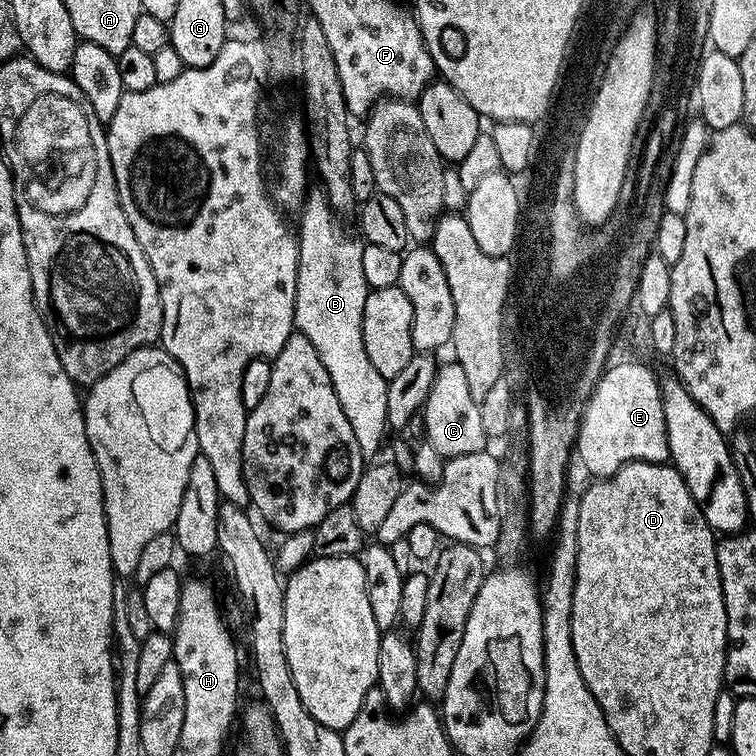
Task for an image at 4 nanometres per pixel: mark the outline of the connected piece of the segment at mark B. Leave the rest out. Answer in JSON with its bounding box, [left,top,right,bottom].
[294,191,389,458]

